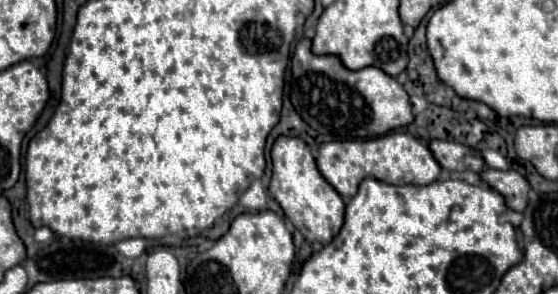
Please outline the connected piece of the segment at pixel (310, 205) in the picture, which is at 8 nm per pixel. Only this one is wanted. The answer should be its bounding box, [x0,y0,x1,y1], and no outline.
[270,136,344,244]

